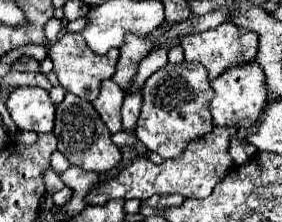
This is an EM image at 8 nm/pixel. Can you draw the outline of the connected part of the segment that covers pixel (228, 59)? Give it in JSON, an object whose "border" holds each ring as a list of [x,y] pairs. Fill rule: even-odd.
{"border":[[[223,23],[223,25],[219,25],[217,29],[211,29],[211,31],[187,35],[187,37],[181,39],[181,45],[185,49],[185,61],[201,63],[209,71],[211,81],[217,79],[225,69],[251,63],[257,57],[257,35],[247,31],[247,29],[237,27],[233,23]]]}

